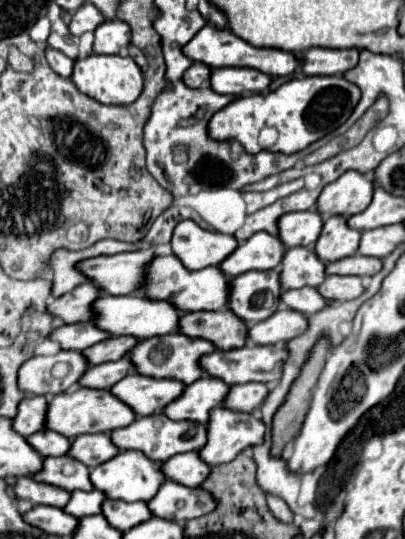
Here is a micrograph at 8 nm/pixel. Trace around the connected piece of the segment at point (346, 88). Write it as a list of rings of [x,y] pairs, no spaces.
[[[302,76],[284,82],[280,88],[268,94],[252,94],[236,98],[218,110],[208,122],[208,136],[212,140],[236,140],[242,144],[244,152],[258,154],[262,148],[258,144],[258,134],[264,126],[274,126],[280,132],[278,142],[270,148],[280,154],[294,154],[320,140],[322,136],[336,130],[348,120],[354,106],[360,100],[360,88],[342,76]]]

